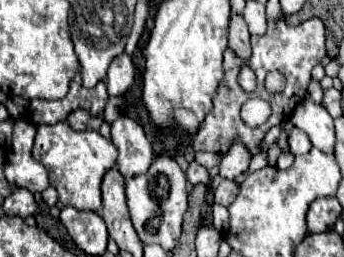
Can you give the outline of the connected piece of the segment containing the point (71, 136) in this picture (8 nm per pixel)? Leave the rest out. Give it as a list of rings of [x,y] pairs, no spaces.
[[[67,122],[37,126],[33,156],[47,168],[49,184],[57,190],[63,206],[77,210],[101,210],[101,182],[103,176],[117,164],[117,148],[97,130],[75,132]]]

